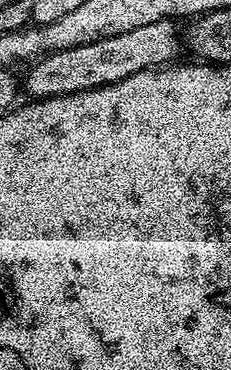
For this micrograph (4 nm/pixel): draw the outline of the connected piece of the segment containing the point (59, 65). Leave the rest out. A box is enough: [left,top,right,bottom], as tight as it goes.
[25,18,181,98]

